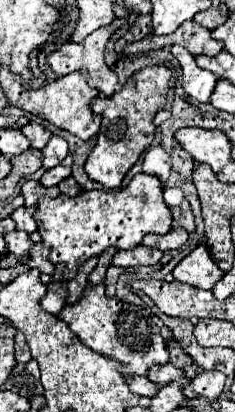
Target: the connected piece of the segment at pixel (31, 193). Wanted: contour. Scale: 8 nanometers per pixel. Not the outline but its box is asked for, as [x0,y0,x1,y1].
[22,181,60,205]

